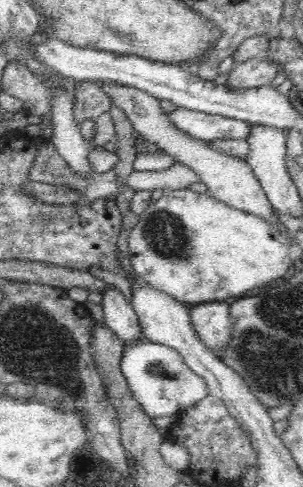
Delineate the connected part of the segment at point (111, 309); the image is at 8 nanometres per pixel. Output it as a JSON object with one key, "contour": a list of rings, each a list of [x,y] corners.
{"contour":[[[116,287],[103,292],[104,322],[124,342],[126,348],[145,340],[139,317],[120,290]]]}

